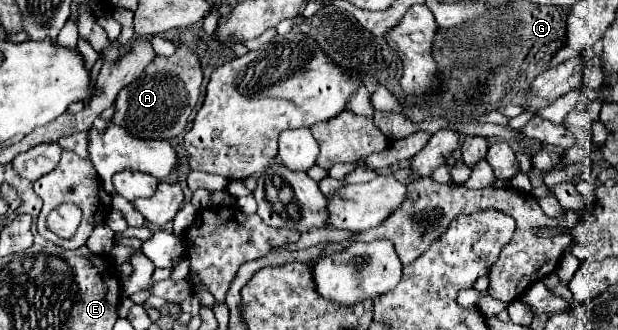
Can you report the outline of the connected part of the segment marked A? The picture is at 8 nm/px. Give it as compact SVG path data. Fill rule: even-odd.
M181 43L171 57L155 57L143 75L139 75L133 83L123 87L115 99L115 115L109 123L115 123L127 129L133 137L139 139L175 139L181 135L189 123L189 115L193 113L199 87L203 81L203 69L199 63L199 55L185 43Z

